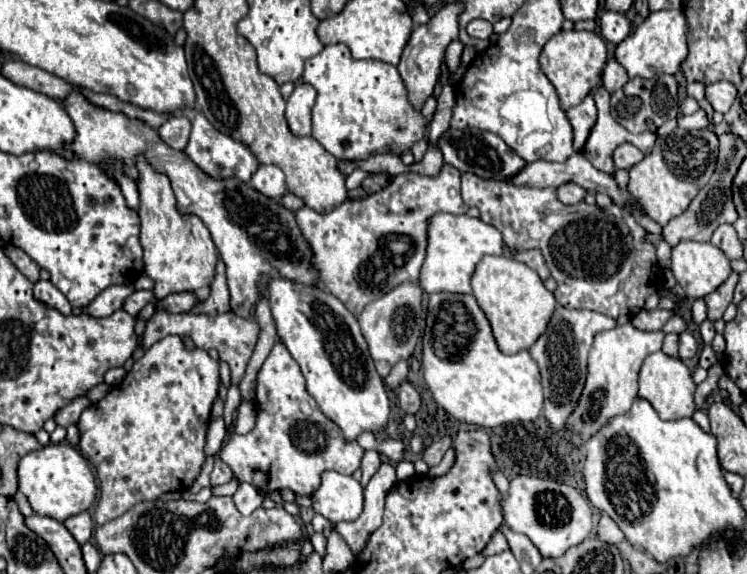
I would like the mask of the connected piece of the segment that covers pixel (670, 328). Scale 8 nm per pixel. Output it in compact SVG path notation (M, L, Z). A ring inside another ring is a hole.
M672 315L672 317L666 321L666 325L662 327L664 333L682 333L684 329L686 329L686 323L684 323L684 319L680 319L678 315Z

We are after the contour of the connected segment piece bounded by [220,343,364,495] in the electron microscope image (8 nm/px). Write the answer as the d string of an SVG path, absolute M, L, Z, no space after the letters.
M280 343L272 347L258 373L254 407L258 413L256 427L246 435L232 433L220 453L220 459L240 481L252 481L262 493L292 489L300 495L312 495L324 471L334 469L352 475L360 467L364 449L356 441L346 441L340 427L320 411L306 391L300 367Z

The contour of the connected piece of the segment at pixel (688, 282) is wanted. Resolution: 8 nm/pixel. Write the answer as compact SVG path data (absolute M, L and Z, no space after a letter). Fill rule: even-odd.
M682 241L672 249L672 273L690 299L716 291L730 275L730 261L710 243Z

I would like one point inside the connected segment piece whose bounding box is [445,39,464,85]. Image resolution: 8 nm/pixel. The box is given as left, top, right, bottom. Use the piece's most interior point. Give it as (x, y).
(452, 57)

